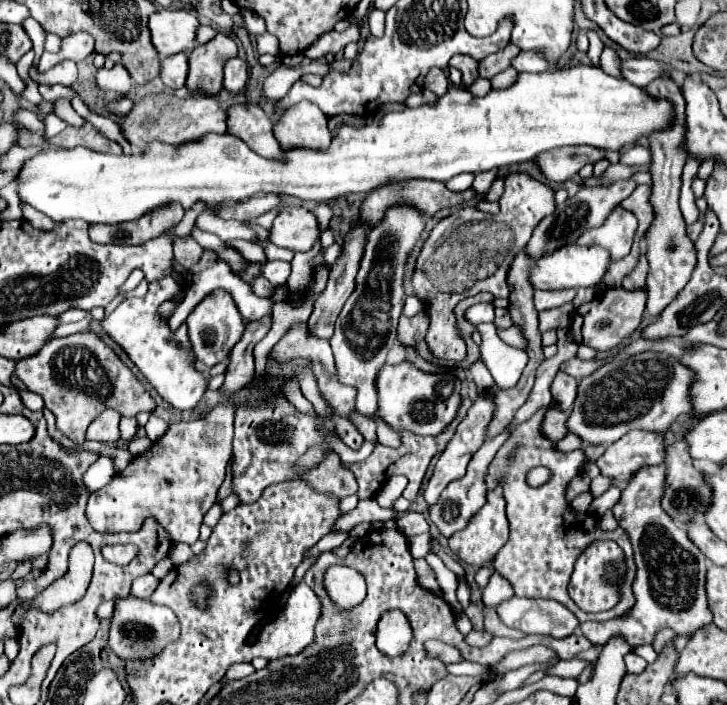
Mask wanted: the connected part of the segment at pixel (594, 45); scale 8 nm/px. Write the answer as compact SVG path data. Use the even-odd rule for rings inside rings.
M587 30L587 36L589 36L589 58L591 58L591 62L597 66L597 62L599 62L599 54L601 54L601 50L603 50L603 42L601 42L601 38L597 36L597 32L595 30Z

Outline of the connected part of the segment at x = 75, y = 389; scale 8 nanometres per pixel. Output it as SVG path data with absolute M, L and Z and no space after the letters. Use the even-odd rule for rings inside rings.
M79 332L47 342L36 356L21 360L15 374L23 384L43 396L45 408L57 418L57 428L73 442L85 442L87 426L103 412L117 410L121 416L153 412L155 402L133 372L93 332Z

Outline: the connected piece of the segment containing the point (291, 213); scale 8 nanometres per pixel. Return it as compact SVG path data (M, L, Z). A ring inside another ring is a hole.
M285 208L273 222L271 242L293 252L309 252L319 240L317 216L305 208Z

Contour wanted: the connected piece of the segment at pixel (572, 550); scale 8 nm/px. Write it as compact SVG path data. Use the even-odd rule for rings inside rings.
M539 408L539 412L535 412L535 416L531 416L527 422L519 424L515 428L515 432L509 436L509 440L499 448L497 456L493 458L493 462L487 468L487 474L485 474L487 490L493 490L499 484L499 478L507 476L505 486L503 486L503 498L507 502L507 520L511 524L509 542L499 550L493 566L499 574L503 574L511 582L515 596L557 600L563 606L567 606L577 616L579 622L611 620L635 606L635 596L631 590L631 584L635 578L635 562L633 562L631 542L629 542L629 536L623 528L605 532L599 528L599 524L597 524L599 518L595 514L575 512L571 508L571 502L565 496L567 484L577 474L583 472L585 454L583 454L583 450L561 452L561 450L557 450L555 442L551 442L549 438L543 436L541 422L545 418L545 412L547 412L547 408ZM535 466L547 466L553 472L551 480L541 488L531 488L525 482L525 474ZM597 538L615 540L619 544L619 548L623 550L625 570L627 570L627 574L625 574L627 592L623 594L621 602L615 604L615 608L611 608L607 612L599 612L599 614L587 614L587 612L579 612L579 608L573 604L573 600L567 594L567 584L569 584L575 560L579 558L583 548Z

